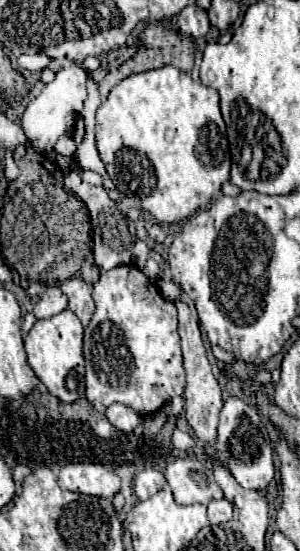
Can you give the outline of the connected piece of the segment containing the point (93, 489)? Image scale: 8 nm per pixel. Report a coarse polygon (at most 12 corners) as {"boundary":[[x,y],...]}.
{"boundary":[[100,463],[64,465],[62,489],[106,499],[118,475]]}

